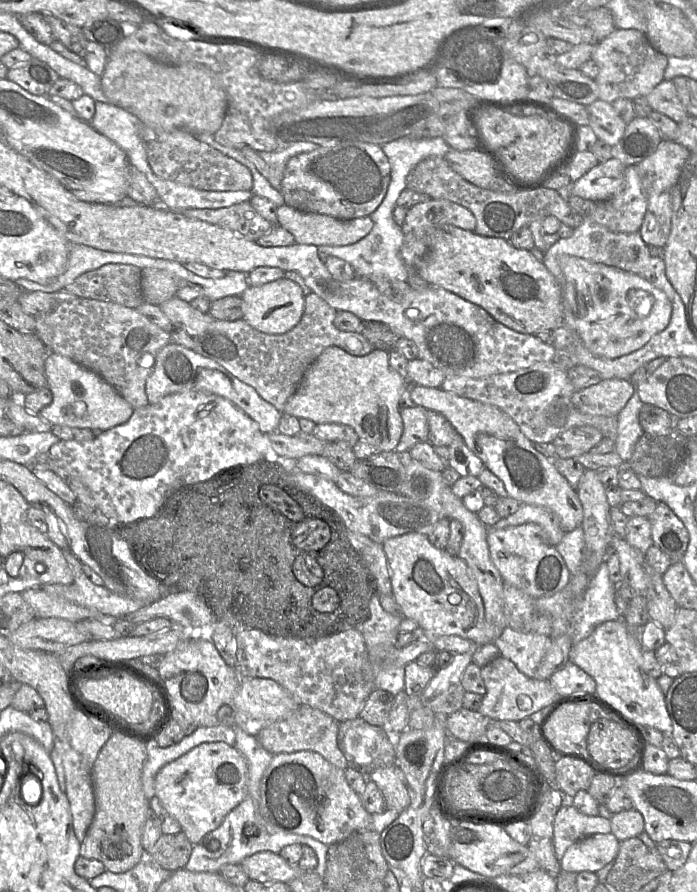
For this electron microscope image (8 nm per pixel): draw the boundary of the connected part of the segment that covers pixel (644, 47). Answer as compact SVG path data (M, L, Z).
M616 29L605 39L595 43L591 57L599 67L594 79L599 99L612 103L619 98L634 99L646 96L663 81L668 57L655 49L645 34L635 29Z

